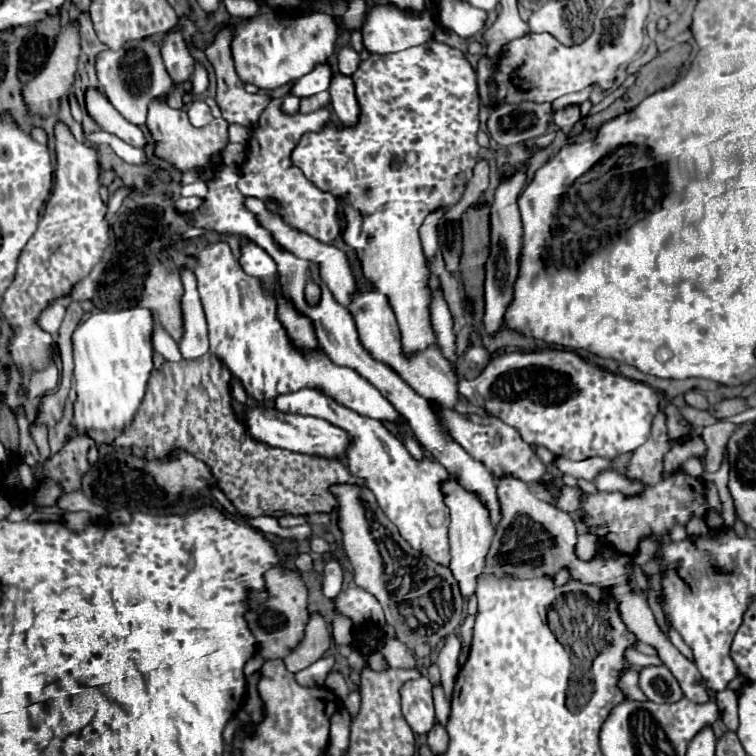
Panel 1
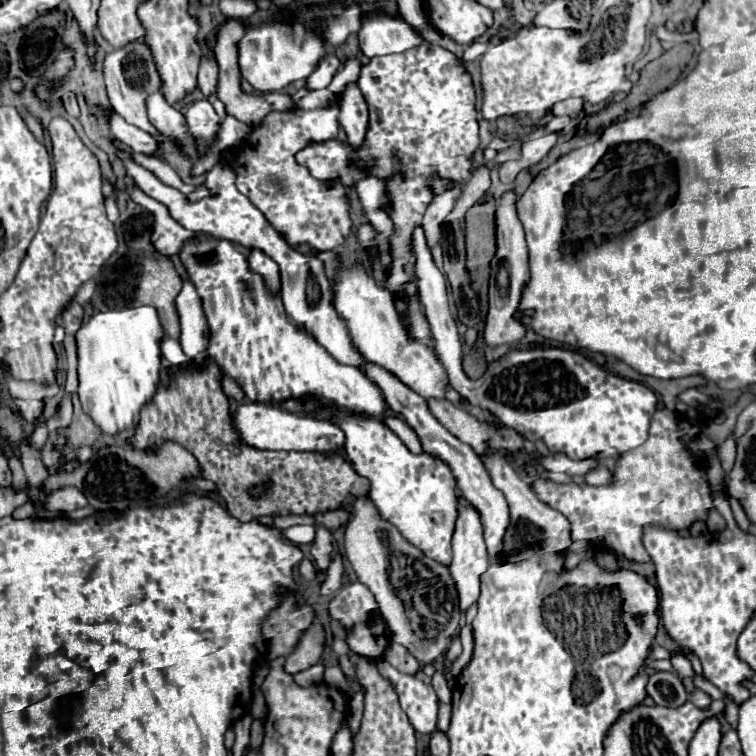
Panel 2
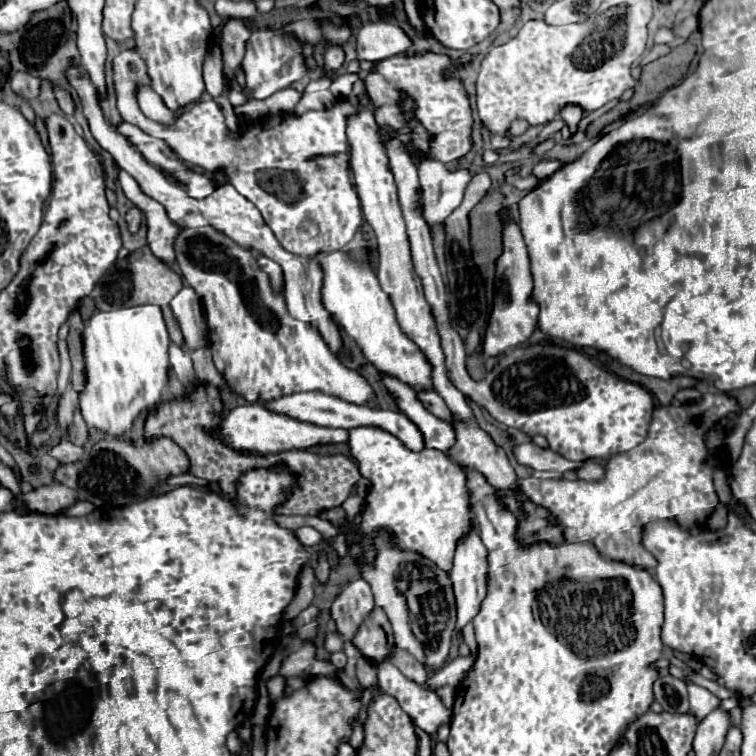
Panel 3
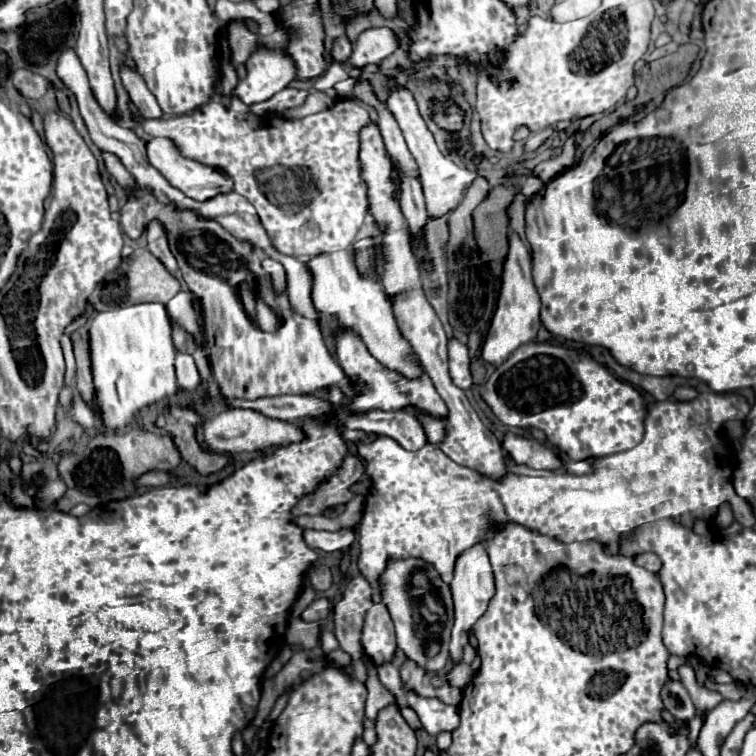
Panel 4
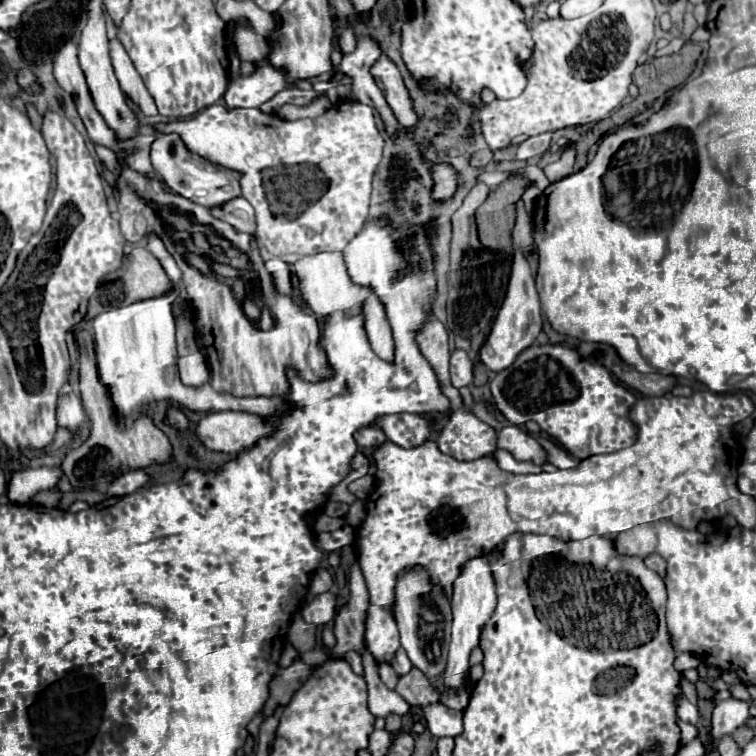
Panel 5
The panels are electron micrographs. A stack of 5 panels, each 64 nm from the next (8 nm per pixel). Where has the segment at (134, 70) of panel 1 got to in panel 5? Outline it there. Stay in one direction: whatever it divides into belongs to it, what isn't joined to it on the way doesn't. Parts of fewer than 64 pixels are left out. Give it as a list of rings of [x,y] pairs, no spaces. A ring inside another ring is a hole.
[[[340,102],[340,104],[334,104],[330,110],[326,110],[324,114],[316,116],[316,118],[304,118],[304,120],[296,120],[296,122],[284,120],[284,118],[280,118],[276,114],[264,114],[264,112],[256,110],[256,108],[250,108],[250,110],[234,108],[234,110],[230,110],[226,106],[212,104],[206,110],[198,112],[190,120],[170,122],[170,124],[158,124],[158,130],[160,132],[178,132],[182,136],[184,144],[188,146],[188,150],[192,150],[192,152],[208,158],[214,164],[220,164],[220,166],[226,166],[226,168],[232,168],[232,170],[240,170],[242,172],[242,180],[240,180],[242,194],[244,194],[244,198],[256,210],[256,234],[254,236],[256,236],[258,244],[262,244],[274,256],[286,258],[290,254],[304,256],[304,254],[318,254],[318,252],[336,252],[336,250],[342,250],[354,238],[354,234],[362,228],[362,224],[368,218],[368,206],[370,206],[370,194],[372,194],[372,178],[376,174],[376,168],[378,168],[380,160],[382,160],[382,150],[384,150],[384,136],[382,136],[382,132],[376,126],[374,108],[368,106],[368,104]]]

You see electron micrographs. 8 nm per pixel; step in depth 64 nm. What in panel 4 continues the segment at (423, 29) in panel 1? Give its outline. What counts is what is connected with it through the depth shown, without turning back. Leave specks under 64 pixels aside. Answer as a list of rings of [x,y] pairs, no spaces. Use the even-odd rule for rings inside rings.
[[[372,28],[358,36],[352,56],[344,62],[346,68],[362,70],[366,64],[380,62],[398,48],[398,40],[390,28]]]

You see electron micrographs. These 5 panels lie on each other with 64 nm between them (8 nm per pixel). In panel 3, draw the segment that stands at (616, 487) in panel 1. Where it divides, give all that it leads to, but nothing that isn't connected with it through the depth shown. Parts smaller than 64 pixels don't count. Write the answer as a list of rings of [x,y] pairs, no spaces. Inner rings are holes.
[[[586,460],[584,466],[580,466],[580,468],[576,470],[576,474],[578,474],[578,478],[582,478],[582,480],[600,480],[600,478],[604,476],[604,470],[602,470],[602,466],[596,464],[594,460]]]

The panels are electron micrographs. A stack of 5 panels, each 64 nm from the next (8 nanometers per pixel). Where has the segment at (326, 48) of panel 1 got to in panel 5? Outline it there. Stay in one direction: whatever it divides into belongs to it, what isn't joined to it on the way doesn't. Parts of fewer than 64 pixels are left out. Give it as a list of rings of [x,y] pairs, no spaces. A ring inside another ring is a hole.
[[[262,60],[254,74],[232,78],[224,100],[228,108],[258,108],[286,86],[284,72],[272,68],[268,60]]]

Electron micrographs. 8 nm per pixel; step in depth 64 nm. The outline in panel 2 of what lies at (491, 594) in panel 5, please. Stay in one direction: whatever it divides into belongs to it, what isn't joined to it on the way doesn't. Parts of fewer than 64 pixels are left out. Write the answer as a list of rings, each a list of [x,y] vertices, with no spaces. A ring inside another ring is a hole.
[[[460,500],[460,516],[456,520],[456,532],[452,538],[452,564],[450,564],[450,576],[456,582],[456,590],[458,590],[458,602],[460,602],[460,612],[466,614],[468,608],[472,604],[478,602],[480,598],[480,576],[486,572],[488,568],[488,554],[486,554],[486,544],[482,538],[482,522],[478,512],[466,502]]]

